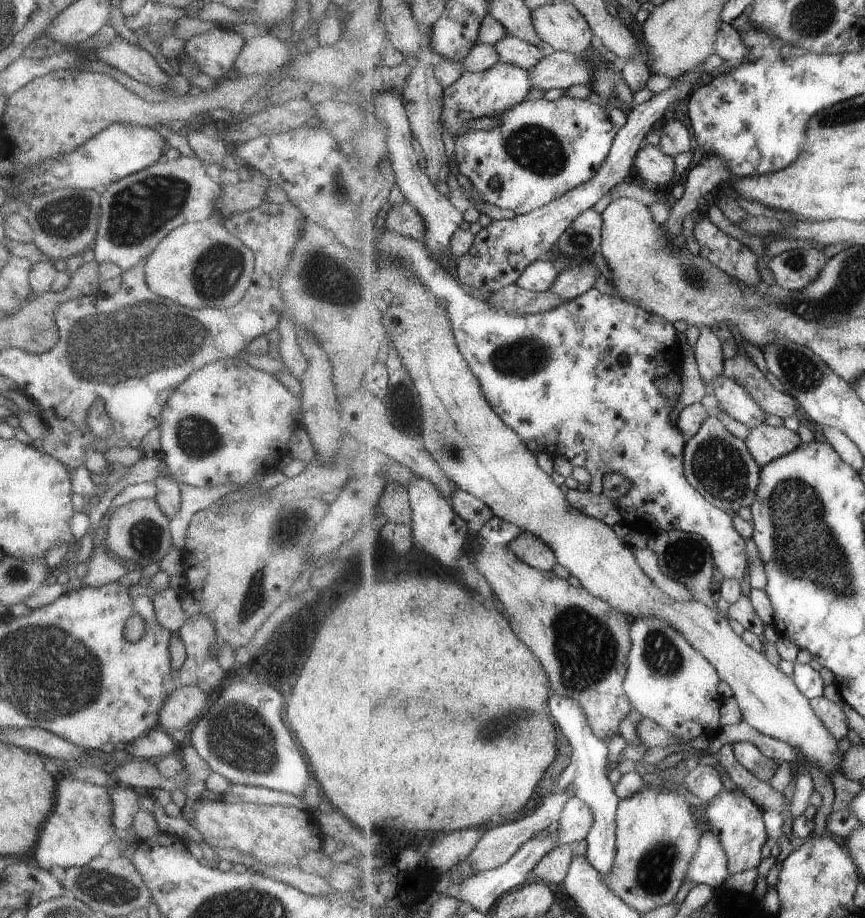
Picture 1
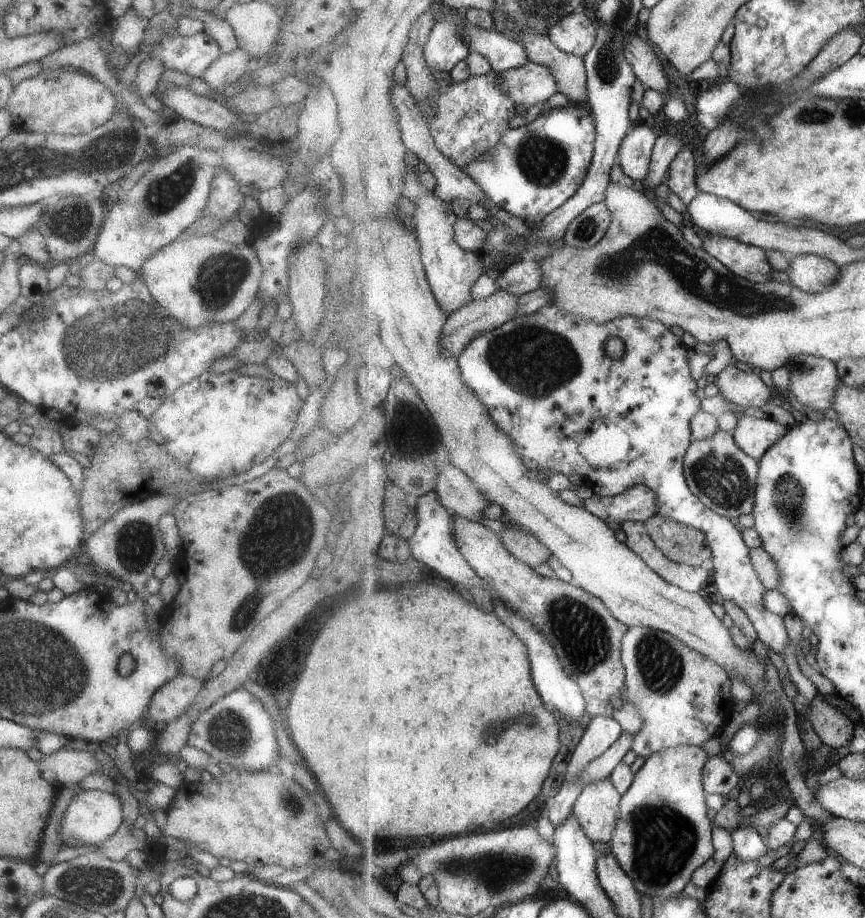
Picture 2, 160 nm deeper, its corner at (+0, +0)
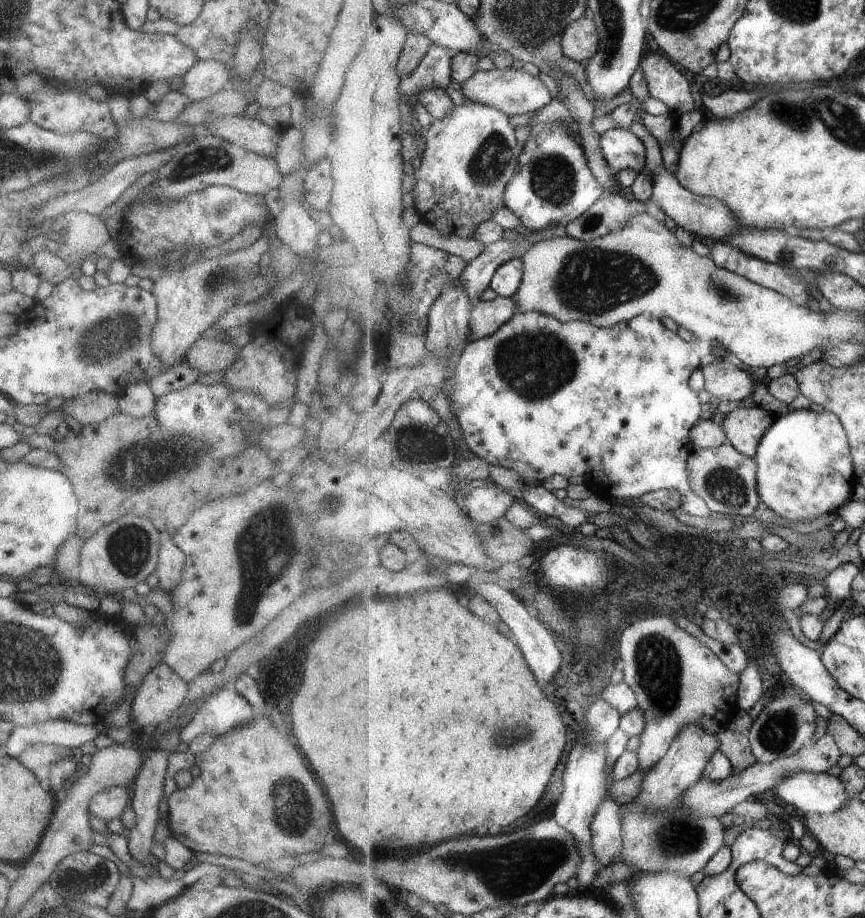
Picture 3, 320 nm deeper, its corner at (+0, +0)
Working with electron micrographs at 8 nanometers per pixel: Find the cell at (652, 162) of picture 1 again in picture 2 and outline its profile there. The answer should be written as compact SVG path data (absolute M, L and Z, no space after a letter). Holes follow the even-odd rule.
M646 125L634 127L623 139L618 165L632 180L644 182L650 171L652 154L658 136Z

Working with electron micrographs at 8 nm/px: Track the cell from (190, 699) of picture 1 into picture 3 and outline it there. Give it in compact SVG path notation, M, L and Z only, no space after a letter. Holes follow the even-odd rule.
M159 661L145 673L130 703L130 718L139 726L158 725L182 701L187 683Z

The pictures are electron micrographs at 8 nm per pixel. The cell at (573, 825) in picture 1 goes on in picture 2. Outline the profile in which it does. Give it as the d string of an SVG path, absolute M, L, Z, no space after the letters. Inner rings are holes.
M610 776L603 780L598 780L589 783L579 798L573 802L571 812L579 819L583 830L593 842L603 842L609 844L614 837L614 832L617 828L620 813L620 802L622 794L617 790L617 787L612 783Z

